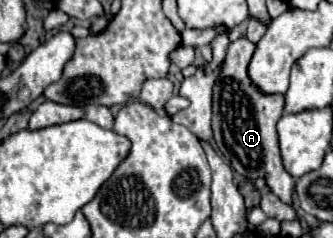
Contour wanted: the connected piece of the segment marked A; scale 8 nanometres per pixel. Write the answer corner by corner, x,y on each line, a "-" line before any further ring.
240,38
230,44
222,70
220,80
214,84
214,100
212,100
212,132
216,140
216,148
220,154
232,164
232,168
250,180
264,178
270,192
274,192
282,202
294,204
294,178
284,170
280,148
278,148
278,132
276,122
284,114
284,96
262,94
248,78
248,64
254,54
254,44
246,38

